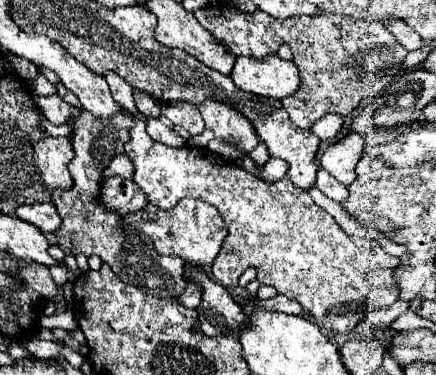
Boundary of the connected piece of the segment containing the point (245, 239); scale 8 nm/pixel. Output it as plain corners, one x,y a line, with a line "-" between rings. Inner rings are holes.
136,119
134,127
130,129
130,141
126,143
126,153
136,169
132,181
148,195
152,205
176,205
180,199
192,197
202,199
218,209
228,227
228,235
212,263
212,275
224,287
238,285
240,275
248,267
256,267
260,283
272,285
278,289
278,293
298,301
306,311
314,315
320,327
326,327
334,333
350,333
364,317
368,317
368,313
398,299
396,281
392,277
392,269
396,269
398,257
388,255
374,239
348,237
334,221
334,217
326,209
318,207
310,195
304,189
298,189
288,177
268,185
246,173
238,163
216,157
216,153
208,151
206,147
168,147
164,143
156,143
148,137
144,127
146,123

